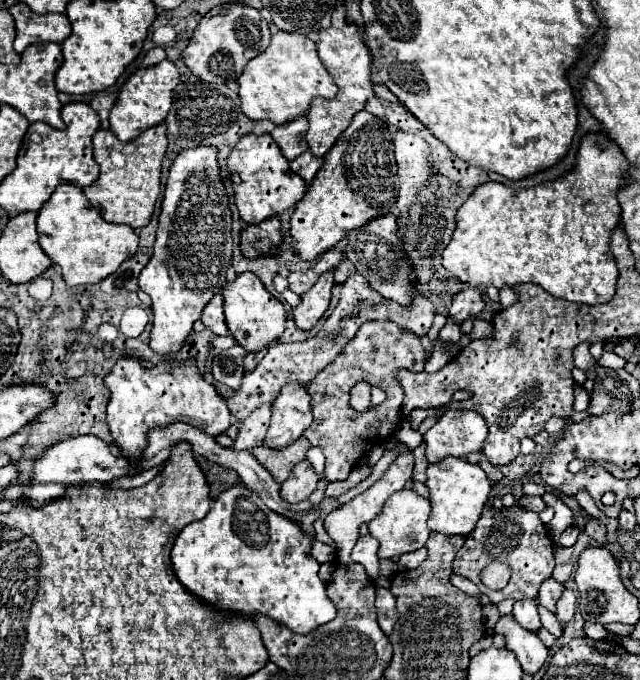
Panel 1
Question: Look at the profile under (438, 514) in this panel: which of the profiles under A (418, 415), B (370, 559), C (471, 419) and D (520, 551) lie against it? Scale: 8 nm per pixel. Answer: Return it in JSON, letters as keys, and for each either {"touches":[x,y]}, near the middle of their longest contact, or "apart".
{"A":"apart","B":"apart","C":{"touches":[448,456]},"D":{"touches":[476,521]}}

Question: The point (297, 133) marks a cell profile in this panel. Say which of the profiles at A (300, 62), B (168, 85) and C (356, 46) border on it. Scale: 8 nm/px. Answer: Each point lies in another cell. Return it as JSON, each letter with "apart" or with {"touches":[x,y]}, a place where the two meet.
{"A":{"touches":[290,119]},"B":"apart","C":{"touches":[307,130]}}

